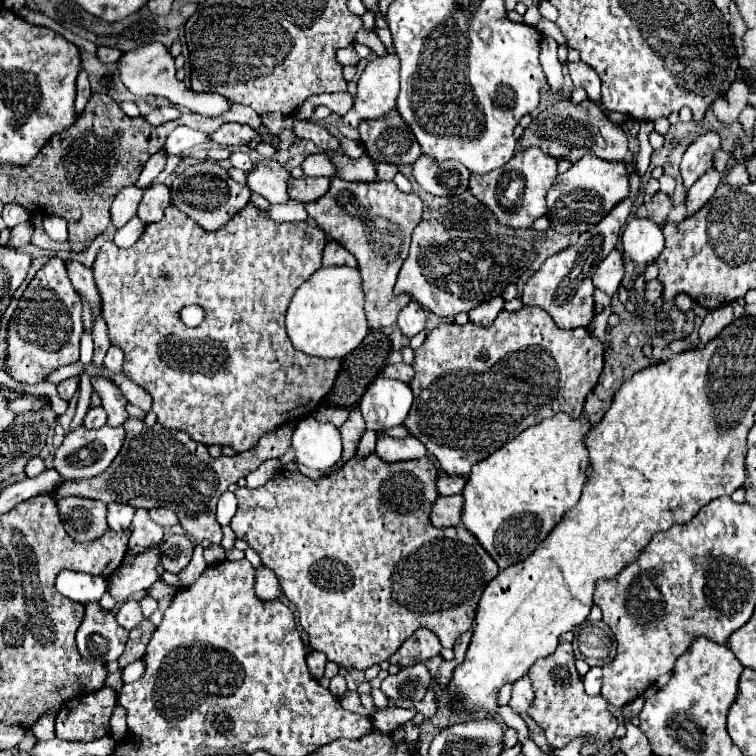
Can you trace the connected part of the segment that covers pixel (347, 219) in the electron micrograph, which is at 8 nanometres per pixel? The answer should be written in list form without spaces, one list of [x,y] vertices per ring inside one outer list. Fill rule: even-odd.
[[[331,178],[331,188],[325,196],[305,206],[307,214],[317,222],[329,240],[339,242],[347,248],[359,262],[359,274],[365,292],[365,316],[369,326],[383,328],[393,326],[401,308],[409,304],[409,298],[397,298],[393,286],[401,264],[407,258],[411,232],[421,222],[423,202],[415,194],[399,192],[393,182],[345,182],[341,178]],[[347,212],[359,212],[351,216]]]

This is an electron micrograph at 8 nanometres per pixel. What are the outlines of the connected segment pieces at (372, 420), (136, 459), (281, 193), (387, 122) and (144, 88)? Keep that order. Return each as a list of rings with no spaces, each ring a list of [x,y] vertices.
[[[379,376],[363,394],[359,410],[365,418],[367,430],[383,430],[397,424],[409,414],[413,402],[413,394],[409,384],[399,382],[395,378]]]
[[[127,418],[125,422],[125,442],[123,448],[119,450],[117,458],[111,462],[111,466],[103,472],[97,474],[95,478],[85,478],[85,480],[69,480],[59,484],[59,490],[55,490],[55,494],[51,494],[55,500],[59,498],[67,498],[67,496],[77,496],[77,498],[91,498],[91,500],[101,500],[101,502],[123,502],[129,504],[133,508],[157,508],[157,506],[167,506],[167,504],[177,504],[177,516],[181,520],[181,526],[185,528],[185,532],[195,538],[195,542],[201,540],[209,540],[211,544],[219,544],[221,542],[221,526],[215,520],[215,506],[217,500],[221,498],[221,494],[225,490],[229,490],[231,484],[237,484],[239,478],[247,476],[249,472],[257,470],[265,460],[269,458],[281,458],[287,450],[287,444],[291,444],[291,434],[293,428],[291,426],[281,426],[269,434],[265,434],[259,444],[247,452],[239,452],[237,456],[221,456],[221,458],[211,458],[207,452],[207,446],[191,440],[185,432],[179,430],[167,430],[161,424],[155,424],[153,428],[147,428],[145,422],[137,420],[137,418]]]
[[[265,160],[253,168],[253,172],[247,176],[247,186],[261,194],[271,204],[283,204],[289,202],[287,194],[287,180],[289,172],[275,160]]]
[[[393,108],[387,118],[361,122],[359,134],[373,162],[413,164],[421,154],[417,138],[411,134],[411,128],[403,122],[397,108]]]
[[[155,42],[155,44],[147,44],[147,46],[141,46],[141,48],[123,52],[117,66],[119,66],[119,76],[123,78],[123,84],[135,96],[141,96],[141,98],[163,96],[171,104],[175,104],[179,108],[189,108],[191,112],[197,112],[197,114],[203,114],[203,116],[219,116],[221,112],[225,112],[231,106],[219,94],[195,94],[183,84],[183,81],[177,80],[175,78],[173,56],[169,54],[169,50],[163,44]]]

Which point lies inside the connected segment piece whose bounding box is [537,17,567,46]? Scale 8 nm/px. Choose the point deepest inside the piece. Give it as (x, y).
(548, 28)

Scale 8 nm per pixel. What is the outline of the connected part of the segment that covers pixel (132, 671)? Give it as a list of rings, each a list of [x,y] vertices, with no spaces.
[[[137,660],[137,662],[123,668],[121,678],[123,678],[123,682],[135,682],[135,680],[139,680],[143,676],[143,672],[145,672],[145,662]]]

